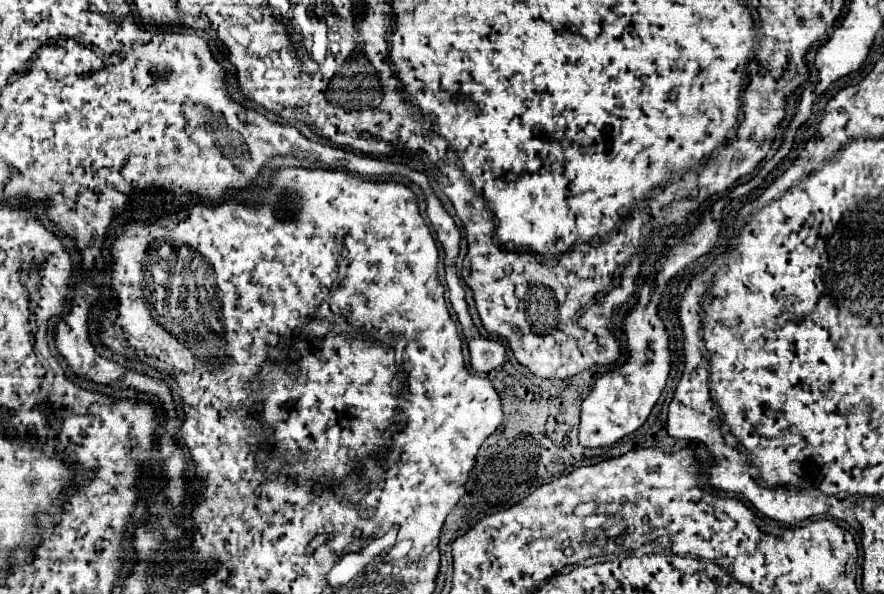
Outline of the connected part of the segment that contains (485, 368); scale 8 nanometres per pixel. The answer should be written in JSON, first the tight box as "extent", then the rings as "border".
{"extent":[468,335,506,373],"border":[[[480,335],[468,341],[468,351],[470,351],[470,365],[476,373],[488,373],[498,369],[504,363],[504,355],[506,355],[504,345],[484,339]]]}

